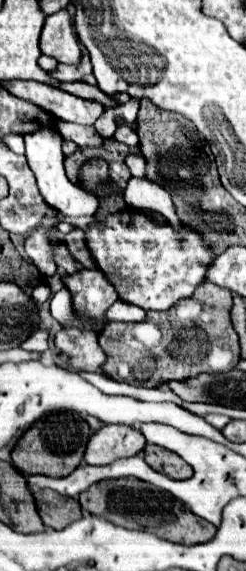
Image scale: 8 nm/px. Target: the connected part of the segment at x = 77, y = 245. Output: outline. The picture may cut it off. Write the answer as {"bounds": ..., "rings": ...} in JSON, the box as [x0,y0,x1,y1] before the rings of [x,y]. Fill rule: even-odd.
{"bounds":[62,229,96,269],"rings":[[[74,229],[74,231],[66,233],[66,235],[62,237],[62,241],[64,241],[64,245],[68,247],[70,255],[72,255],[78,263],[82,263],[82,267],[86,267],[86,269],[96,269],[96,263],[94,263],[92,255],[90,255],[90,251],[88,251],[88,247],[86,247],[84,231],[82,231],[82,229]]]}

